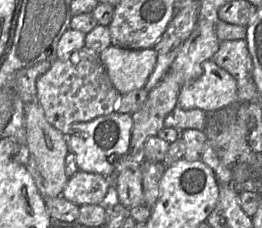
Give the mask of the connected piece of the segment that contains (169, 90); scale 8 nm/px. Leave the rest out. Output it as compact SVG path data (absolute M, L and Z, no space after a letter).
M168 71L158 84L152 88L145 103L132 116L131 140L128 152L119 159L120 165L123 164L142 164L143 147L146 140L157 136L158 132L164 127L163 122L167 115L175 109L181 85L175 79L175 73Z

